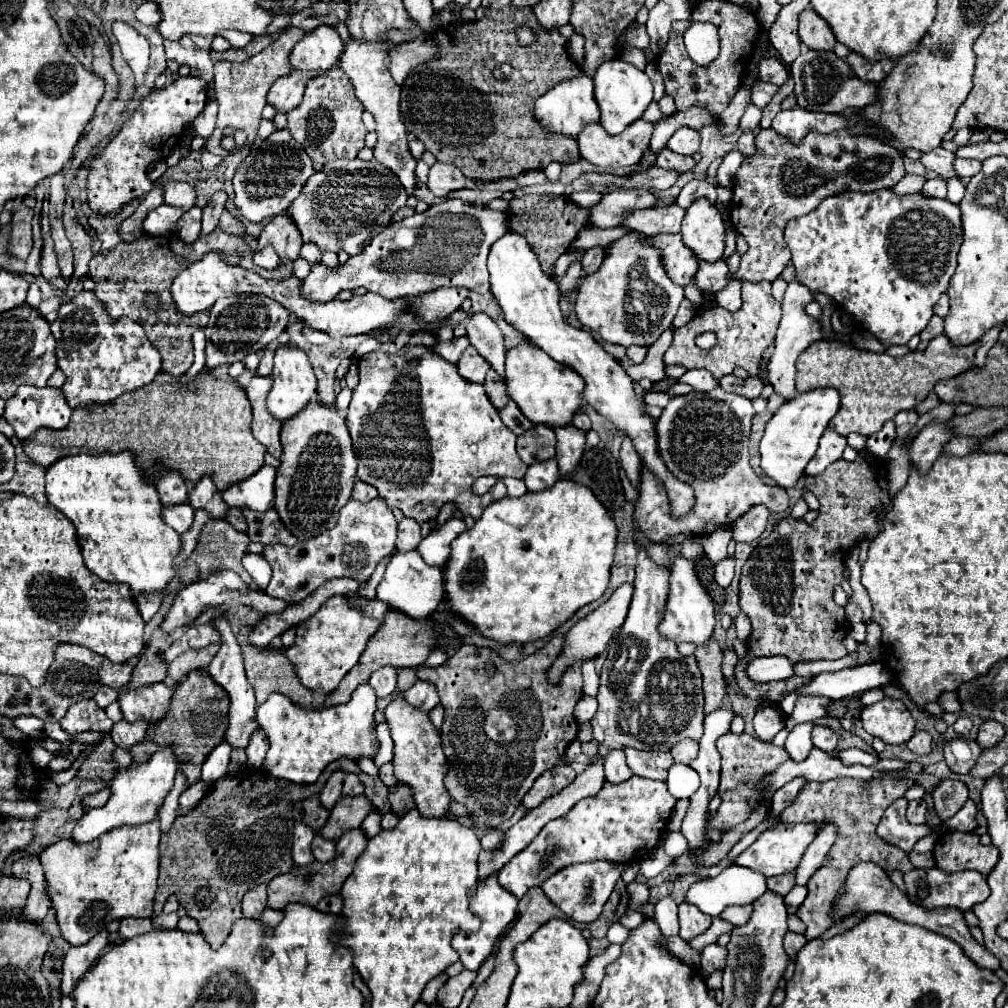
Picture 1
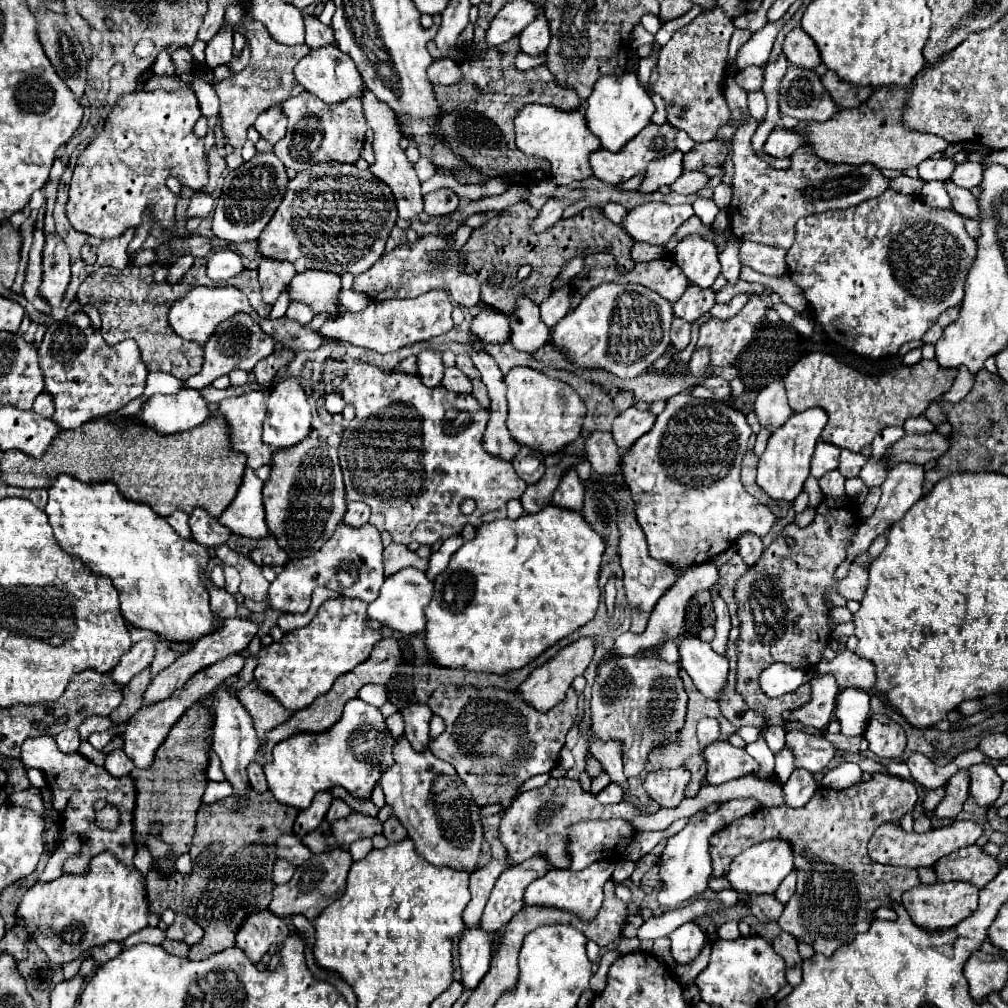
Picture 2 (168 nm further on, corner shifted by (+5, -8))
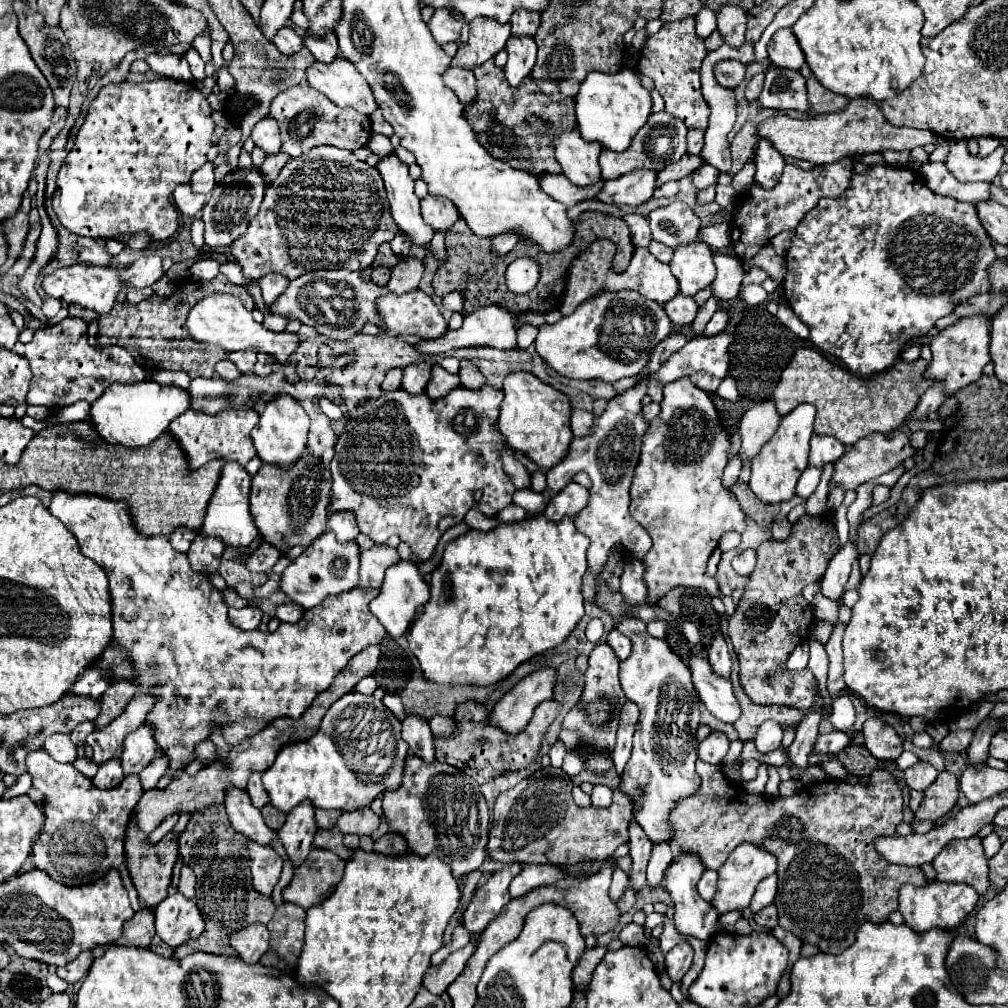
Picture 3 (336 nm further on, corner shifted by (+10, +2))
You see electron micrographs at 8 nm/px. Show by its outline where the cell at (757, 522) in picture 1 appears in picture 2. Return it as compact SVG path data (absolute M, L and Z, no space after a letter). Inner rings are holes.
M749 534L741 536L741 540L737 540L735 546L737 546L737 552L739 552L739 556L745 560L747 566L757 564L757 560L759 560L759 556L761 556L761 552L763 552L763 542L761 542L761 538L749 536Z

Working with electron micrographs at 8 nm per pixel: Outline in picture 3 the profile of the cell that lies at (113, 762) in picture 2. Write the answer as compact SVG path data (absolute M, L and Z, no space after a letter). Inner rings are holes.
M108 760L106 764L102 764L96 772L96 776L92 778L94 786L96 788L110 788L110 786L118 786L124 778L124 772L122 772L122 766L120 766L120 760Z

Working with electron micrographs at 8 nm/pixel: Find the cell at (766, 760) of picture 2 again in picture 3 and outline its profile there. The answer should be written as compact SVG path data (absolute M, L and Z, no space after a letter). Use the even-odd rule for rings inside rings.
M746 760L746 762L742 762L742 766L740 766L740 778L742 778L742 782L754 780L758 766L760 766L758 760Z

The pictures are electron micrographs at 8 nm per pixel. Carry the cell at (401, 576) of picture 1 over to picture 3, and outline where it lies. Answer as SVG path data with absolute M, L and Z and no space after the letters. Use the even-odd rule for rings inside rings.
M398 562L396 566L390 566L386 570L386 578L382 584L382 592L370 602L370 610L372 614L380 620L380 624L386 628L386 634L390 638L400 638L408 632L410 624L416 618L416 612L420 606L424 606L430 598L428 586L422 580L422 576L418 574L416 566L412 562Z

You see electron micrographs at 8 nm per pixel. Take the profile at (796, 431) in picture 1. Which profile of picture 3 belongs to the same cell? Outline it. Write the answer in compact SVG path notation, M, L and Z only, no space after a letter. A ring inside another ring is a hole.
M800 404L790 414L780 420L776 434L764 444L760 454L752 462L752 478L750 490L768 504L780 504L790 500L796 494L796 482L800 474L808 466L808 452L810 452L810 438L814 434L812 422L816 416L816 408L812 404Z

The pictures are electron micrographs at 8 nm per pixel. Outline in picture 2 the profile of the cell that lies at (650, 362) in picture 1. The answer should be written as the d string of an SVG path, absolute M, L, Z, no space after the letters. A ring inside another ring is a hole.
M619 390L615 396L613 396L613 402L615 402L615 408L619 410L619 412L623 412L623 410L627 410L631 404L633 404L633 392L631 390Z

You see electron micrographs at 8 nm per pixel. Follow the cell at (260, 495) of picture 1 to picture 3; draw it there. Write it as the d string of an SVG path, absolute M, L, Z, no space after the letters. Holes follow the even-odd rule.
M226 462L220 472L220 480L216 484L216 490L208 502L204 524L200 532L204 536L218 536L226 546L250 546L250 542L258 536L256 526L252 524L250 514L250 482L252 476L238 464L238 462Z

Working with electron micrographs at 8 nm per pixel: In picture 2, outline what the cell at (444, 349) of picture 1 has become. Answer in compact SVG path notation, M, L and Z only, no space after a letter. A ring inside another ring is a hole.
M425 350L417 356L417 364L419 364L419 376L423 378L423 384L427 384L427 386L441 384L441 376L445 370L443 360L441 360L441 352Z

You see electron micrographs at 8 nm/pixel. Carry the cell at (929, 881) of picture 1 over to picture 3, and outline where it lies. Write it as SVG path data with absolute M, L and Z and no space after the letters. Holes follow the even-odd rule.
M928 882L926 886L912 886L912 884L904 884L900 888L900 912L906 920L906 924L914 930L914 932L928 932L932 928L940 928L940 930L956 930L966 918L968 914L976 908L978 904L978 894L976 890L972 890L972 886L966 884L946 884L946 882Z

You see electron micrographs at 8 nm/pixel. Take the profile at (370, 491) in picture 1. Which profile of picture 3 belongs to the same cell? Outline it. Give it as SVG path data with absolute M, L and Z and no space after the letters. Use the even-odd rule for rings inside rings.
M352 512L330 514L328 528L336 534L336 540L340 540L340 542L356 542L356 536L360 534L356 528L356 518Z

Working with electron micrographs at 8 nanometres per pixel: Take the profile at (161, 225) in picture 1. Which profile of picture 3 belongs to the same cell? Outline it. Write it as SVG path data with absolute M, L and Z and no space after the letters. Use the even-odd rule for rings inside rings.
M206 162L200 170L196 170L192 174L190 186L192 186L192 192L196 192L196 194L210 194L214 190L214 186L216 186L214 164L212 162Z

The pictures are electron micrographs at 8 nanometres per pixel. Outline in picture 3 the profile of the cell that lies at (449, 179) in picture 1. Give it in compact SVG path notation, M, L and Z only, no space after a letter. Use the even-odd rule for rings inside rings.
M426 196L422 200L422 218L426 224L430 224L436 232L446 232L452 228L452 224L460 218L456 206L448 198L438 196Z

